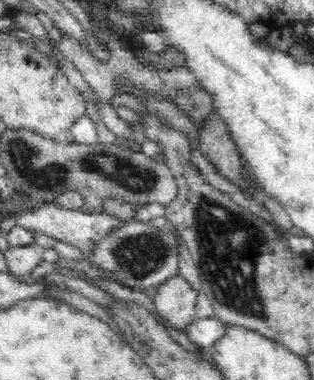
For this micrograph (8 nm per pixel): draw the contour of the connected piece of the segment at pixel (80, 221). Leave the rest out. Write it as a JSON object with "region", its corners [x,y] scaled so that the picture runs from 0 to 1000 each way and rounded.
{"region":[[[134,534],[134,545],[121,550],[89,550],[89,555],[64,555],[51,566],[51,595],[70,595],[83,603],[102,605],[111,613],[146,616],[166,629],[201,634],[248,650],[268,666],[290,661],[290,650],[303,642],[306,629],[325,626],[344,605],[363,605],[366,595],[379,589],[382,576],[344,566],[325,555],[318,558],[274,558],[268,550],[236,555],[204,550],[178,534]]]}

